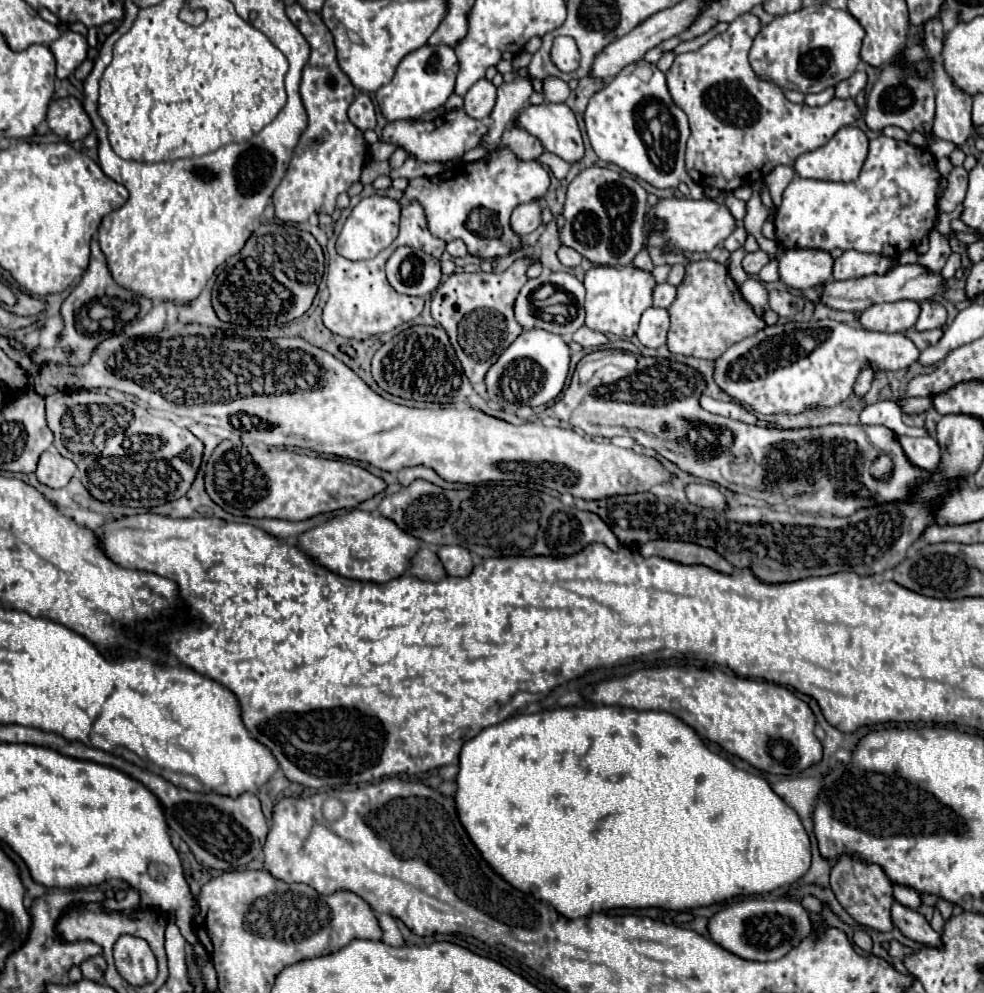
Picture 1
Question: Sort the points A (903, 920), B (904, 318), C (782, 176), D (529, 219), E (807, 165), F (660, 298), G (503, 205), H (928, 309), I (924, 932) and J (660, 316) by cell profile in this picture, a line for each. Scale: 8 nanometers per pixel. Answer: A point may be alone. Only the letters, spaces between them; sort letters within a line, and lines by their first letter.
A I
B
C
D
E
F
G
H
J

